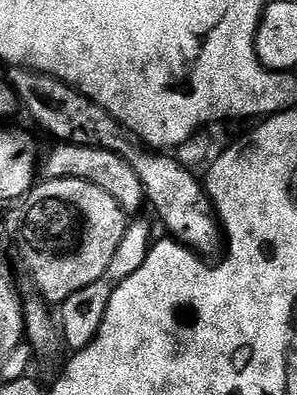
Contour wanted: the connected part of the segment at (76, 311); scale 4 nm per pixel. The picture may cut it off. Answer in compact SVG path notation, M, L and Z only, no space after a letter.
M134 218L127 223L124 238L120 238L120 246L116 246L116 254L112 258L112 262L108 262L106 274L96 282L92 282L92 286L84 286L84 290L76 290L76 294L72 294L72 298L68 298L60 306L60 312L62 312L60 340L63 345L66 343L70 347L71 353L84 350L92 343L104 322L108 302L114 291L118 289L118 284L132 278L132 274L136 274L136 270L140 270L140 266L144 266L144 258L152 247L152 239L150 240L149 222L138 219L142 218Z

